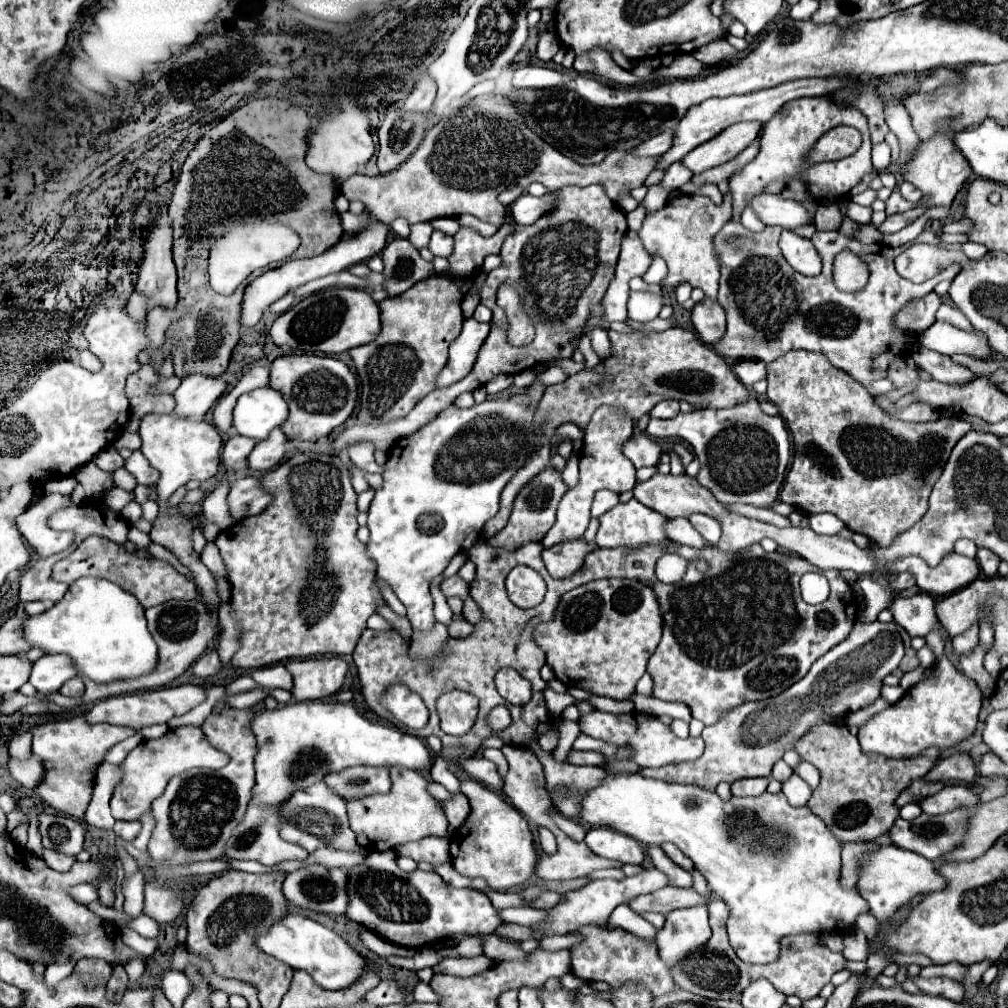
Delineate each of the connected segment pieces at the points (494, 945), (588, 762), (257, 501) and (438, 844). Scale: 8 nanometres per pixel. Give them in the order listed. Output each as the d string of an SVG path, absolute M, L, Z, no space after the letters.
M497 934L491 936L477 936L483 944L483 954L487 958L501 958L501 960L525 960L525 954L519 950L515 942L509 942Z
M571 750L567 756L567 762L577 764L577 766L603 766L607 762L607 758L601 752L593 752L593 750L589 750L589 752Z
M251 476L237 480L231 486L229 496L227 496L227 504L229 504L233 522L239 522L247 516L255 516L263 512L269 502L271 502L271 496L267 496L267 492L259 488L257 478L251 478Z
M421 838L417 842L407 842L395 848L399 856L409 856L415 862L425 860L429 864L449 862L449 842L445 838Z

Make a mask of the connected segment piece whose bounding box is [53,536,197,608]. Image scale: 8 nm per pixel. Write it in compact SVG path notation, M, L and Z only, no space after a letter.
M89 536L85 538L75 552L71 552L67 558L59 560L53 566L53 580L73 584L75 580L83 576L95 576L95 578L107 578L117 582L123 590L131 592L143 608L159 606L167 600L193 600L197 590L192 581L179 574L169 562L159 558L145 558L139 554L131 554L125 550L123 544L117 544L113 540L101 538L101 536Z

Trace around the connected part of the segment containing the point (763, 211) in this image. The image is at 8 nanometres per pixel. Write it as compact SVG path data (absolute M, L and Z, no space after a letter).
M759 194L753 198L753 210L767 226L781 226L785 230L795 230L813 220L809 210L795 200L781 200L779 196Z

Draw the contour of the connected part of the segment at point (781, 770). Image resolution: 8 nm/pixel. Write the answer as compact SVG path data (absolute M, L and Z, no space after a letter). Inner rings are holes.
M779 760L779 762L773 766L773 772L771 772L771 776L773 776L775 780L779 780L779 782L785 782L791 774L793 774L791 766L787 766L783 760Z

